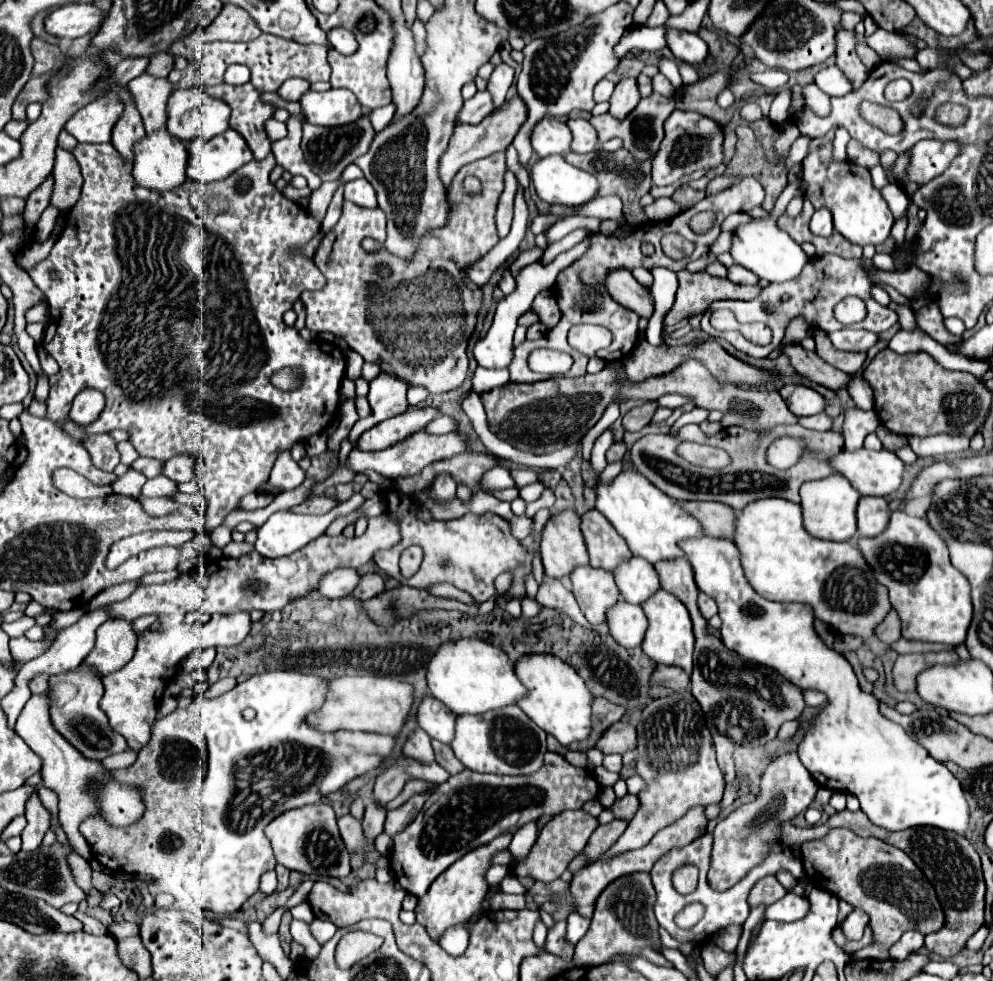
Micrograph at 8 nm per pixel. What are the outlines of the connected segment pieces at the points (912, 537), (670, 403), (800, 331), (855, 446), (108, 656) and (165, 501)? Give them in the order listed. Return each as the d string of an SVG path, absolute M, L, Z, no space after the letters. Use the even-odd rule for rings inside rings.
M894 510L888 530L876 538L858 538L858 548L864 552L868 564L876 572L876 580L888 588L892 608L898 610L902 620L902 636L908 640L922 640L922 642L942 642L950 646L964 644L966 632L972 622L972 598L970 598L970 584L966 576L956 570L950 562L950 554L942 536L928 524L926 518L916 518L906 514L904 510Z
M668 394L668 396L662 396L656 400L658 406L666 406L666 408L676 408L676 406L682 406L682 404L688 404L690 400L684 400L682 396L674 396L674 394Z
M798 316L798 318L792 318L792 322L788 324L788 328L786 328L786 342L788 340L796 340L796 342L800 342L804 336L808 336L808 332L810 332L810 324L808 322L804 322L804 318L802 316Z
M854 408L854 410L848 410L846 412L846 420L844 420L844 442L850 452L854 450L860 450L862 448L862 442L864 438L876 430L876 426L880 424L878 416L874 410L860 410L860 408Z
M112 618L96 632L96 648L86 656L86 664L98 668L100 676L120 670L136 650L136 632L132 620Z
M140 496L138 500L144 504L144 510L154 514L154 516L162 516L168 510L178 508L178 504L174 500L170 500L170 498L144 498L144 496Z

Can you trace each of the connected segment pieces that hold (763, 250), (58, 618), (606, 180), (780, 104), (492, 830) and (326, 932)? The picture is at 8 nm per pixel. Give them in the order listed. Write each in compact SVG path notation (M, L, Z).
M804 181L796 182L796 184L788 184L786 190L780 194L778 204L772 210L770 218L756 218L750 224L738 226L738 232L734 232L734 244L732 244L732 250L730 250L730 254L736 260L736 264L752 270L758 278L764 278L768 282L786 282L786 280L792 280L792 278L800 276L800 272L804 270L804 266L808 264L810 258L804 254L804 250L786 232L778 230L776 218L784 214L788 202L794 196L804 194L805 191L806 183Z
M70 610L70 612L56 612L54 618L52 618L52 624L62 630L62 628L68 628L68 624L76 622L80 616L84 614L84 610Z
M596 150L592 154L576 154L576 152L568 152L566 162L574 164L576 168L582 168L590 174L594 174L600 180L600 192L598 196L606 196L606 194L618 194L624 202L624 214L628 218L630 226L638 226L642 222L646 222L646 216L642 214L642 208L638 206L638 200L652 188L652 178L650 178L650 162L648 164L636 164L636 160L632 160L632 156L628 156L628 152L618 150L618 152L606 152L606 150Z
M784 86L778 90L772 108L770 108L770 120L774 126L784 124L790 118L790 98L792 98L792 88Z
M546 752L544 768L532 776L514 778L476 774L472 770L454 774L448 782L438 786L438 800L432 804L426 802L422 810L424 816L420 812L404 832L394 836L394 852L390 854L394 876L408 894L422 898L436 876L466 852L488 844L500 834L516 832L542 816L556 816L562 810L580 810L588 800L596 800L598 794L600 784L590 770L576 768L554 752Z
M314 920L312 924L310 924L310 932L312 932L312 936L320 942L320 944L324 944L324 942L328 942L332 936L334 936L334 932L336 932L336 926L332 924L332 922L324 922L324 920Z

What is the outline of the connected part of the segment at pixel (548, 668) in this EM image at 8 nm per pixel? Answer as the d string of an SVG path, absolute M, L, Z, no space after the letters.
M524 656L516 662L516 676L530 690L530 694L520 700L520 708L546 732L552 734L562 746L568 746L578 740L586 740L592 732L592 700L586 682L554 656Z

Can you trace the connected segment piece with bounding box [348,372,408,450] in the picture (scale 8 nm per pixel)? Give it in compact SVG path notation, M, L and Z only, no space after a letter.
M380 372L372 382L370 382L370 392L368 392L368 402L372 408L372 416L358 420L358 424L352 426L350 430L350 444L354 450L358 450L358 438L372 426L378 424L378 420L388 420L392 416L398 416L406 412L408 402L406 402L406 390L408 384L404 384L396 376L388 376Z

